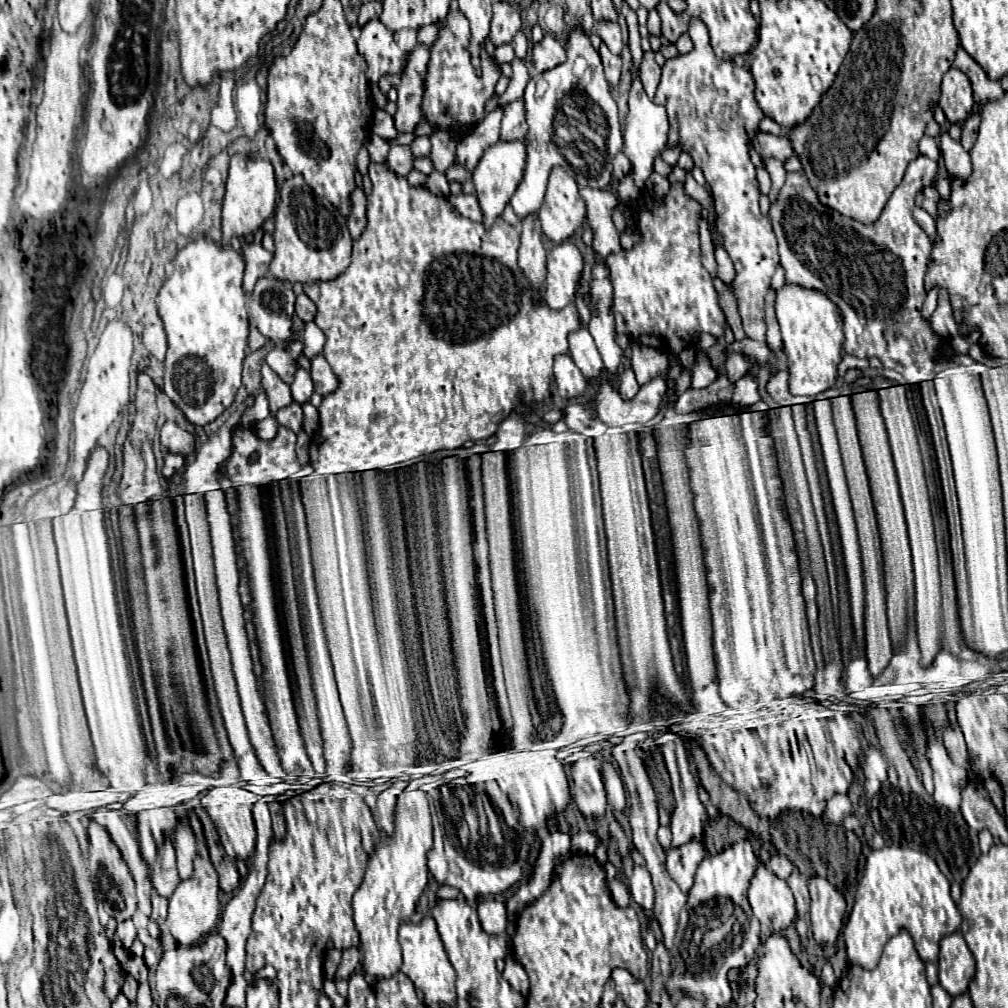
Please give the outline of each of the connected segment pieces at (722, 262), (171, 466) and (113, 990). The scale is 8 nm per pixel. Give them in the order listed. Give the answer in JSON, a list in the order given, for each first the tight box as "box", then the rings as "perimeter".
[{"box":[715,244,733,286],"perimeter":[[[715,244],[715,262],[717,262],[717,276],[731,286],[733,280],[733,262],[721,244]]]},{"box":[163,454,185,478],"perimeter":[[[165,454],[165,466],[163,466],[163,476],[165,478],[171,478],[177,470],[181,470],[185,466],[185,460],[183,456],[177,456],[177,454]]]},{"box":[105,966,121,1000],"perimeter":[[[117,966],[105,974],[105,992],[111,1000],[121,992],[121,974]]]}]

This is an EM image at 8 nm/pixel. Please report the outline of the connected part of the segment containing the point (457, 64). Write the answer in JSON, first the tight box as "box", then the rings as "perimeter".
{"box":[423,2,501,136],"perimeter":[[[453,2],[447,18],[439,22],[437,40],[429,46],[429,62],[425,70],[425,92],[423,92],[423,120],[431,124],[433,130],[447,130],[455,136],[455,130],[465,132],[469,126],[473,128],[485,118],[485,104],[495,92],[495,84],[501,78],[501,68],[489,58],[485,50],[481,50],[481,76],[475,74],[469,54],[469,20]]]}

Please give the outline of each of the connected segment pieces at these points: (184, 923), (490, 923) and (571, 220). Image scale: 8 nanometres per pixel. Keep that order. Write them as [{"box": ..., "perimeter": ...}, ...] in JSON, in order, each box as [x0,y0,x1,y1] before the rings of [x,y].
[{"box":[167,856,219,946],"perimeter":[[[197,856],[194,860],[193,876],[189,880],[181,880],[181,884],[175,888],[175,892],[169,898],[167,928],[179,944],[191,946],[191,944],[201,942],[205,936],[209,936],[217,928],[217,920],[219,920],[219,880],[217,880],[217,872],[215,872],[209,858]]]},{"box":[477,898,507,928],"perimeter":[[[485,898],[477,904],[481,928],[507,928],[507,910],[501,898]]]},{"box":[537,166,585,244],"perimeter":[[[555,166],[549,174],[545,200],[537,216],[543,234],[555,244],[565,242],[585,222],[585,202],[575,180],[561,166]]]}]

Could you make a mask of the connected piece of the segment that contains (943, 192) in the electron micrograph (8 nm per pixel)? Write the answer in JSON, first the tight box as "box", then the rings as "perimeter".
{"box":[937,166,951,200],"perimeter":[[[941,166],[939,170],[939,176],[937,176],[937,192],[941,196],[941,200],[949,200],[949,194],[951,194],[951,180],[949,180],[949,174],[945,172],[945,168]]]}

